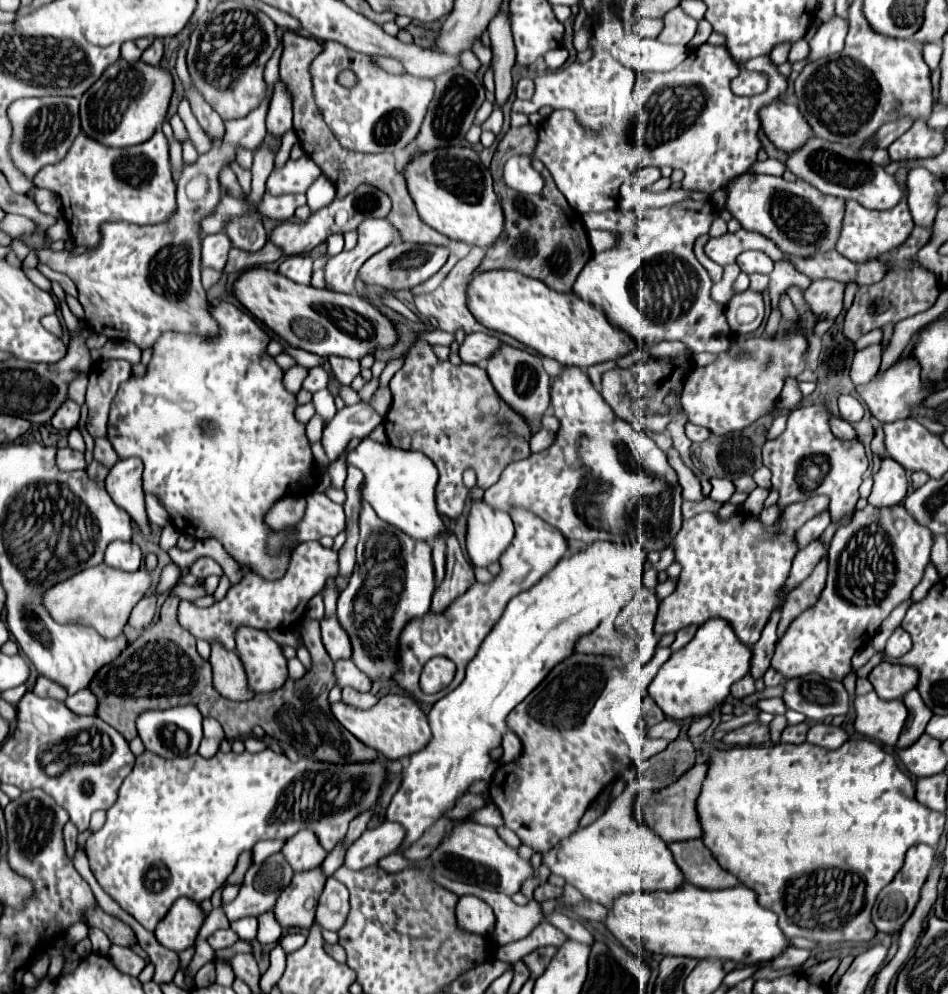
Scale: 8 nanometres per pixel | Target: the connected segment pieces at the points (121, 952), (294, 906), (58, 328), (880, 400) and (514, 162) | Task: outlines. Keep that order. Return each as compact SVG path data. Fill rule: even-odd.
M112 946L110 952L108 952L108 956L110 956L112 964L114 964L120 972L124 972L124 974L128 974L128 970L132 970L132 974L138 976L138 974L142 972L142 968L146 966L144 960L140 960L140 956L136 956L136 954L134 954L130 948L126 948L126 946Z
M320 868L312 872L294 874L292 882L278 896L272 912L282 928L310 928L316 916L318 896L324 886L324 874Z
M51 314L43 317L41 319L41 324L44 326L46 330L61 338L62 325L60 319L56 314Z
M906 358L902 362L896 362L882 378L874 378L870 384L858 386L856 390L866 400L872 416L876 416L882 422L896 422L900 418L908 418L910 408L928 396L928 390L922 388L920 366L914 358Z
M514 156L506 161L503 170L503 180L505 184L521 194L538 194L544 188L544 178L540 172L536 172L530 166L522 166L522 162L528 160L526 156Z

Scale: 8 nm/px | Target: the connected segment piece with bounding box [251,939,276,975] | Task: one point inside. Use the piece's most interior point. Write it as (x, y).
(261, 953)

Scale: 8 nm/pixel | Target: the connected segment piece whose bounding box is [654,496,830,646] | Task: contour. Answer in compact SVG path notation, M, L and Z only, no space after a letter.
M812 496L800 504L790 504L780 526L774 524L768 530L762 528L756 516L746 512L728 522L716 520L710 512L684 520L674 540L674 560L682 566L682 572L676 590L660 602L654 624L656 636L678 632L688 624L700 626L710 618L724 618L732 624L742 644L752 646L760 638L772 608L776 608L776 592L784 586L792 556L798 552L794 542L796 528L824 512L828 504L826 496Z

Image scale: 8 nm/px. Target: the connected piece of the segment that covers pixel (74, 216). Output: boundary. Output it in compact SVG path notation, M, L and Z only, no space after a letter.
M158 130L148 142L132 148L104 148L96 140L78 134L68 156L56 164L44 166L34 184L54 192L64 208L64 218L70 224L72 238L78 246L94 248L100 240L102 222L132 222L132 224L162 224L176 214L176 186L170 172L168 140Z

